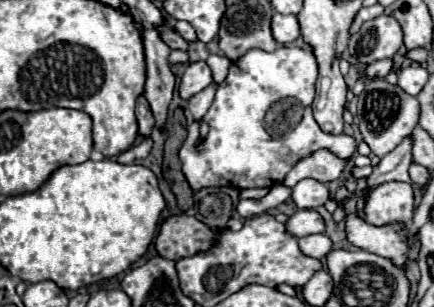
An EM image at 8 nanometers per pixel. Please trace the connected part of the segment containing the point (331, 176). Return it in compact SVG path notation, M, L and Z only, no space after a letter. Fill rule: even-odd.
M316 150L314 154L302 158L284 178L286 188L294 188L304 178L314 178L318 182L332 182L338 180L344 170L348 168L348 160L338 158L336 154L330 154L330 150Z

